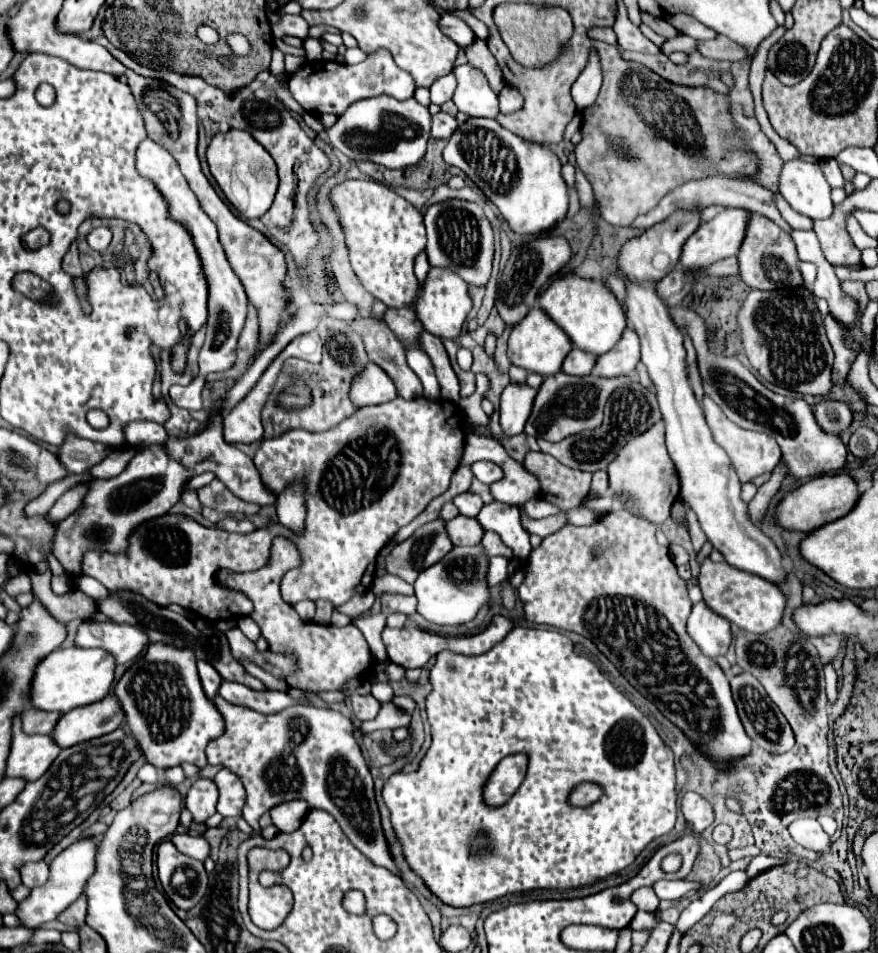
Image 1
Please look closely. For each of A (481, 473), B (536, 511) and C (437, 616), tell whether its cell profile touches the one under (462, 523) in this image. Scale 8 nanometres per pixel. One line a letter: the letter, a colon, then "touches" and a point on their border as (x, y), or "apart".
A: apart
B: apart
C: touches (466, 545)

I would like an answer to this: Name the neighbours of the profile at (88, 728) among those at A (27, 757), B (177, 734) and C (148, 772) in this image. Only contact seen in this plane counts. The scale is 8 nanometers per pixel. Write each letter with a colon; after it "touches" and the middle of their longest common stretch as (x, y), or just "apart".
A: touches (54, 742)
B: touches (119, 706)
C: apart

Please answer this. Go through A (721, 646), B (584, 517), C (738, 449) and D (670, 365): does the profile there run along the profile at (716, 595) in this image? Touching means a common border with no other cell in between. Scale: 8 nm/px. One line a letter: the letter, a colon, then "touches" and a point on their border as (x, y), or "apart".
A: touches (715, 612)
B: apart
C: apart
D: touches (752, 573)

